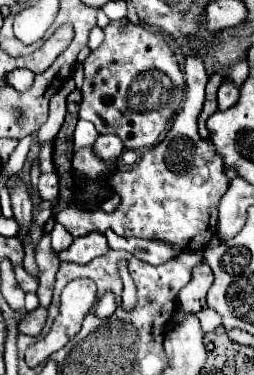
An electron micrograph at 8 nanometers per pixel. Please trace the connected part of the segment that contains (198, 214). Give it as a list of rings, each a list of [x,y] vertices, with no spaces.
[[[198,55],[186,57],[184,79],[186,99],[182,101],[178,115],[174,115],[168,135],[148,153],[144,153],[144,157],[128,171],[116,171],[110,175],[108,183],[112,183],[114,191],[120,195],[120,205],[112,213],[102,209],[90,211],[74,207],[64,207],[56,213],[56,221],[62,223],[74,237],[88,235],[90,231],[104,233],[110,227],[122,237],[160,239],[180,247],[182,251],[196,251],[204,249],[216,235],[218,203],[228,191],[228,179],[214,145],[198,135],[198,117],[202,113],[204,89],[208,83],[204,63]]]

